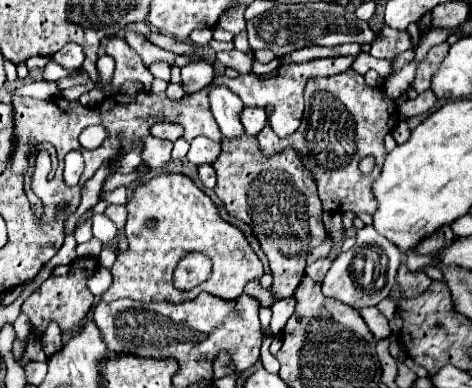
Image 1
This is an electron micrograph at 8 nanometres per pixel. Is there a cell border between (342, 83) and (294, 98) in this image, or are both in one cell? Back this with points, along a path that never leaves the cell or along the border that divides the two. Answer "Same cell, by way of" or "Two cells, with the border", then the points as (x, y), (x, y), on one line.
Two cells, with the border (286, 137), (289, 137), (301, 125), (305, 109), (304, 91), (308, 81), (316, 77), (331, 77), (338, 73), (344, 73), (349, 68)

